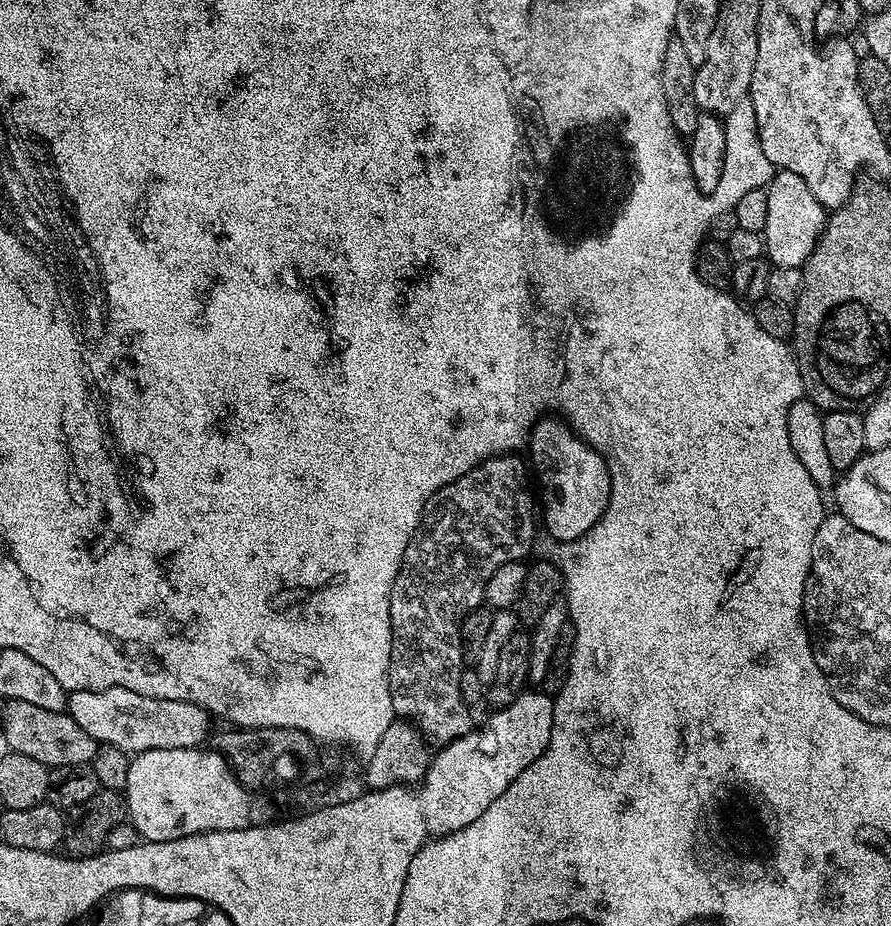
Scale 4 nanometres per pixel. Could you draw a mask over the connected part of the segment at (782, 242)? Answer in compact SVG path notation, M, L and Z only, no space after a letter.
M777 171L766 186L768 197L763 197L766 206L766 226L762 233L764 251L767 259L777 268L799 268L807 264L816 243L820 241L820 233L824 231L826 210L810 194L810 186L798 178L798 174Z

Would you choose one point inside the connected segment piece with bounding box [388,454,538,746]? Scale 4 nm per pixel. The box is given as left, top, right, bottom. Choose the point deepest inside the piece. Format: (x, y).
(481, 521)

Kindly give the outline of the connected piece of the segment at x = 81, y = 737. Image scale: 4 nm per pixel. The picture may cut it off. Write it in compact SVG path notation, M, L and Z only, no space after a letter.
M9 700L3 705L4 708L4 740L8 743L7 747L11 751L18 754L26 754L26 758L38 758L38 762L48 765L49 769L64 768L60 770L71 770L78 764L91 765L96 758L98 742L94 738L90 738L90 734L86 734L86 730L82 730L82 726L78 726L78 722L74 722L74 718L68 715L67 711L55 712L54 710L42 710L42 706L30 706L30 702L18 702L17 700Z

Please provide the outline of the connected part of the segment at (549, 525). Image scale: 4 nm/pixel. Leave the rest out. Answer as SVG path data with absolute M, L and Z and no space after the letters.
M560 418L536 421L530 437L531 448L530 468L535 483L536 480L540 483L539 507L540 504L544 507L543 531L545 528L556 542L585 536L608 509L610 476L604 460Z

